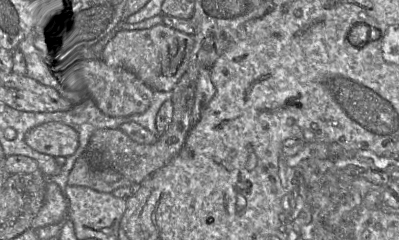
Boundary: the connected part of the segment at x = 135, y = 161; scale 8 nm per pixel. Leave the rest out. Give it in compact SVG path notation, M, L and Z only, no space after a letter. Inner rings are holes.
M191 58L188 70L181 77L171 92L174 112L171 124L166 131L158 134L154 144L140 144L133 141L126 133L117 129L98 129L91 135L85 152L77 158L69 172L67 184L83 186L98 192L112 193L119 187L132 183L140 184L153 173L168 164L182 149L192 127L192 111L195 105L195 83L199 75L199 67ZM95 169L113 169L122 175L116 182L108 183L96 177Z

